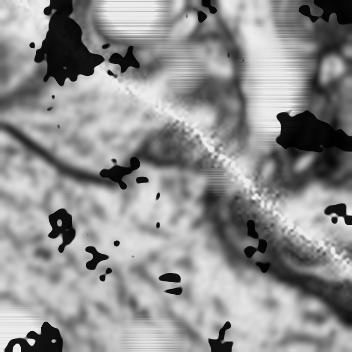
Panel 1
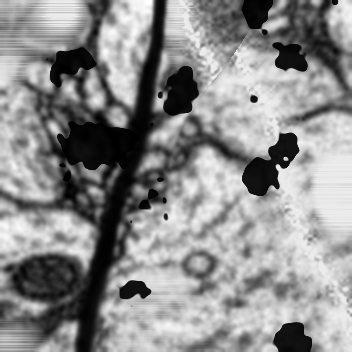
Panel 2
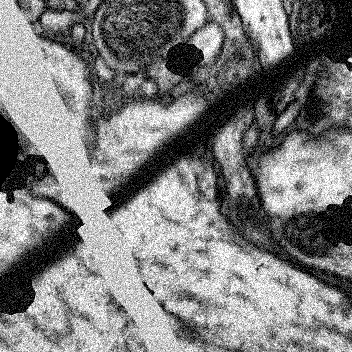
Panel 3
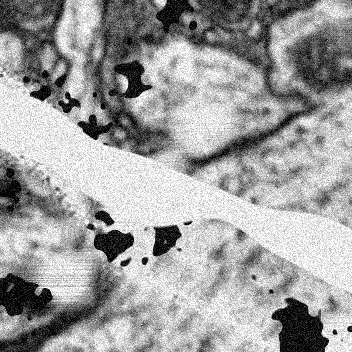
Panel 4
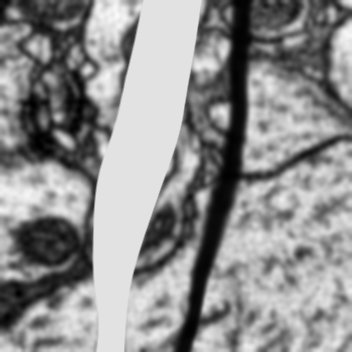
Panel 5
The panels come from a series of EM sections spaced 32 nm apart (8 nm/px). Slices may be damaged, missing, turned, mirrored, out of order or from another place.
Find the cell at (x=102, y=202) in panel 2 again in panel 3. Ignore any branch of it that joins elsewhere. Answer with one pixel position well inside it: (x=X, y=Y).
(x=284, y=121)

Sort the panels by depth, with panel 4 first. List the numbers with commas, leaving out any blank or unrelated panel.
4, 3, 1, 5, 2

